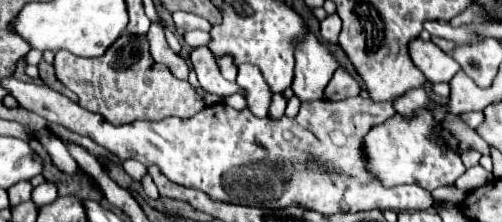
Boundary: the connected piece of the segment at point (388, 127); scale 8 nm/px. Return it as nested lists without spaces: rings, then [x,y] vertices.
[[[422,111],[412,121],[394,115],[392,119],[376,125],[368,131],[362,143],[362,153],[366,159],[366,171],[386,187],[414,183],[426,191],[434,191],[442,185],[454,185],[454,181],[466,171],[460,157],[452,151],[442,151],[440,141],[432,137],[434,121],[430,113]]]

